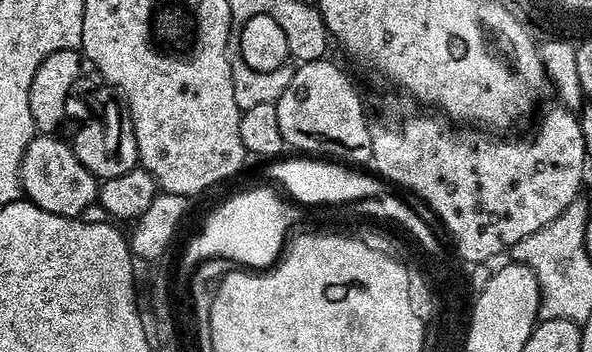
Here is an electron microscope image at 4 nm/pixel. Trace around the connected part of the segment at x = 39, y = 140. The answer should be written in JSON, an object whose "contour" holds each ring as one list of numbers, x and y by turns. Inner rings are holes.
{"contour":[[38,134,28,144,24,160,20,164,22,193,29,201,35,202,44,212,77,218,85,215,86,209,95,205,98,196,99,179,95,178,80,160,76,160,73,145,61,142,58,136]]}

